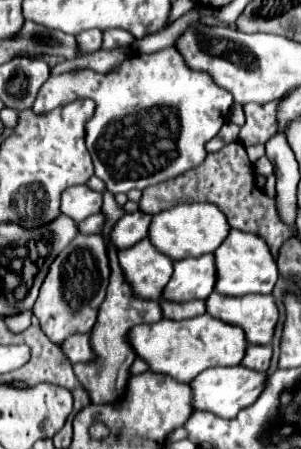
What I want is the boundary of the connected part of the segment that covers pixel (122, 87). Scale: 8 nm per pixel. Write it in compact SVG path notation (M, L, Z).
M166 47L148 55L133 53L128 61L118 67L118 71L108 75L100 75L86 69L76 69L72 73L56 77L52 75L38 91L32 111L46 113L50 109L56 109L56 105L70 103L78 97L90 97L96 101L96 113L86 125L86 145L92 155L96 175L114 195L128 193L130 189L142 191L150 185L168 181L198 167L206 157L206 141L210 141L228 121L230 107L234 103L232 95L226 89L214 85L210 73L190 69L176 47Z

